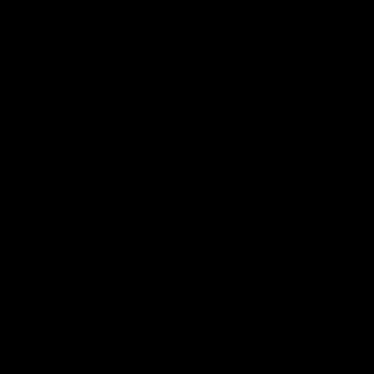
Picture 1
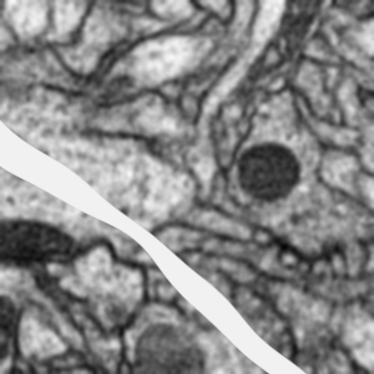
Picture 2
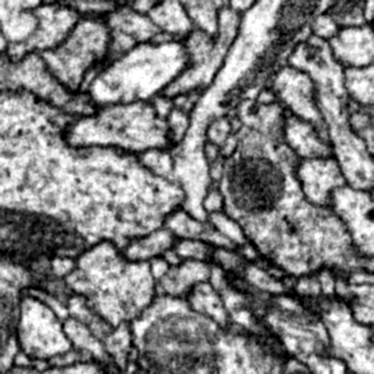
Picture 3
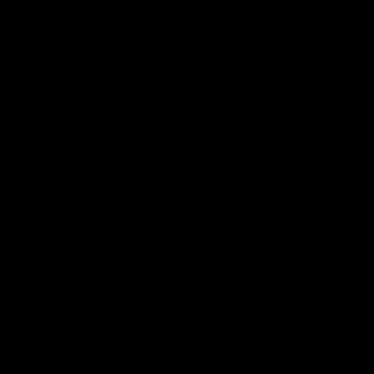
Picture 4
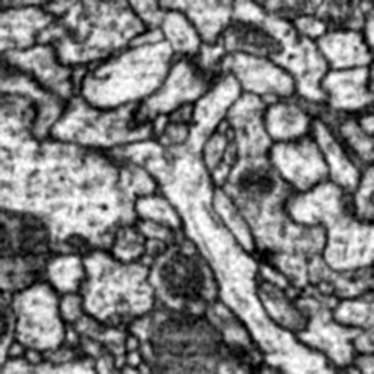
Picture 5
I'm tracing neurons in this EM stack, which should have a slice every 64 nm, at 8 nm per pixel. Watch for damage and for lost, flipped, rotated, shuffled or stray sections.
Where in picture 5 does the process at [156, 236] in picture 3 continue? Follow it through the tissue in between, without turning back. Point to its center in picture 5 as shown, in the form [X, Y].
[130, 245]

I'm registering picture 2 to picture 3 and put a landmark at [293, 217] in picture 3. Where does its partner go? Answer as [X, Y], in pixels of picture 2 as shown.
[308, 201]

